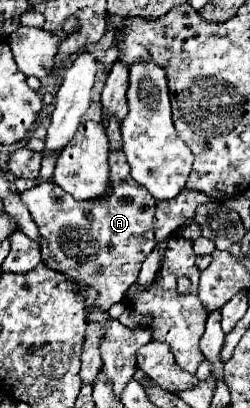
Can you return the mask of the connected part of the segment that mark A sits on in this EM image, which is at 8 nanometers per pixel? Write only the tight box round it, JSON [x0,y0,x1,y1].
[19,149,157,311]

